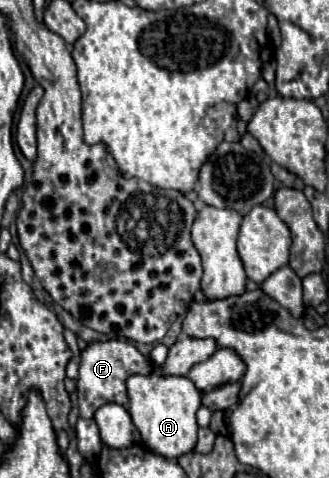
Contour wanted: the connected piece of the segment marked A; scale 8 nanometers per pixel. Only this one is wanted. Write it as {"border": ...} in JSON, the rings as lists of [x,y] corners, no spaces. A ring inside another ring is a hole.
{"border":[[[153,372],[149,376],[131,376],[127,380],[129,392],[129,414],[141,440],[159,456],[173,460],[195,450],[197,420],[195,414],[201,406],[201,392],[185,376],[163,376]]]}

